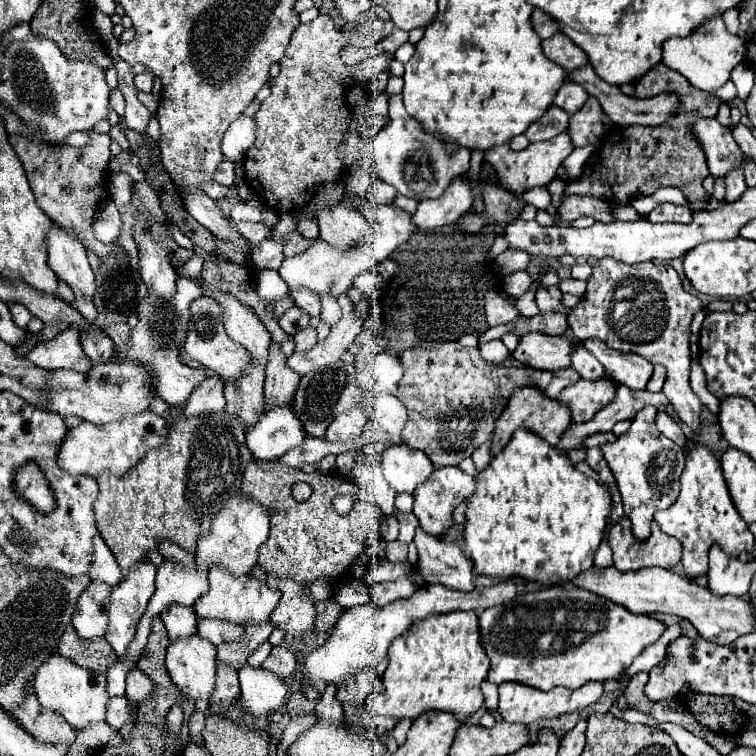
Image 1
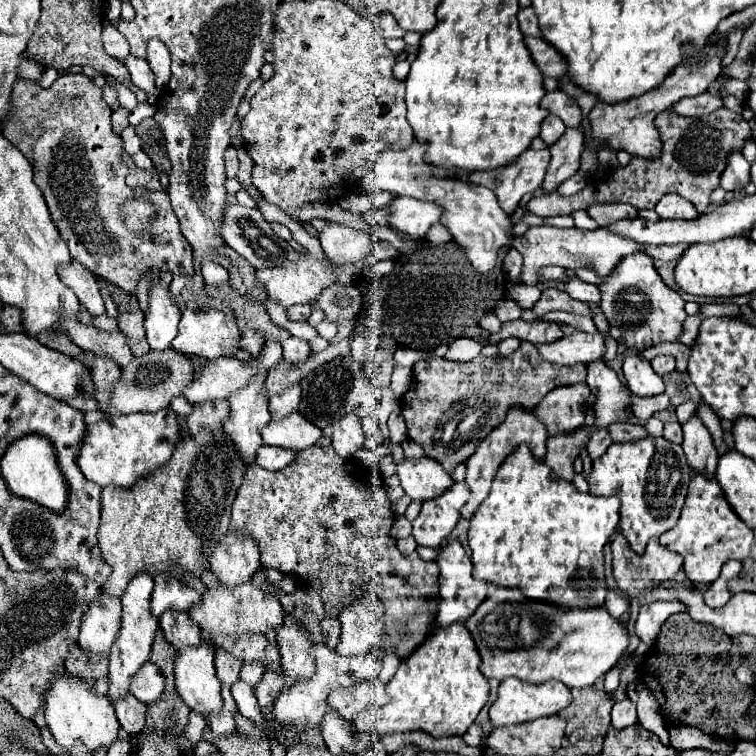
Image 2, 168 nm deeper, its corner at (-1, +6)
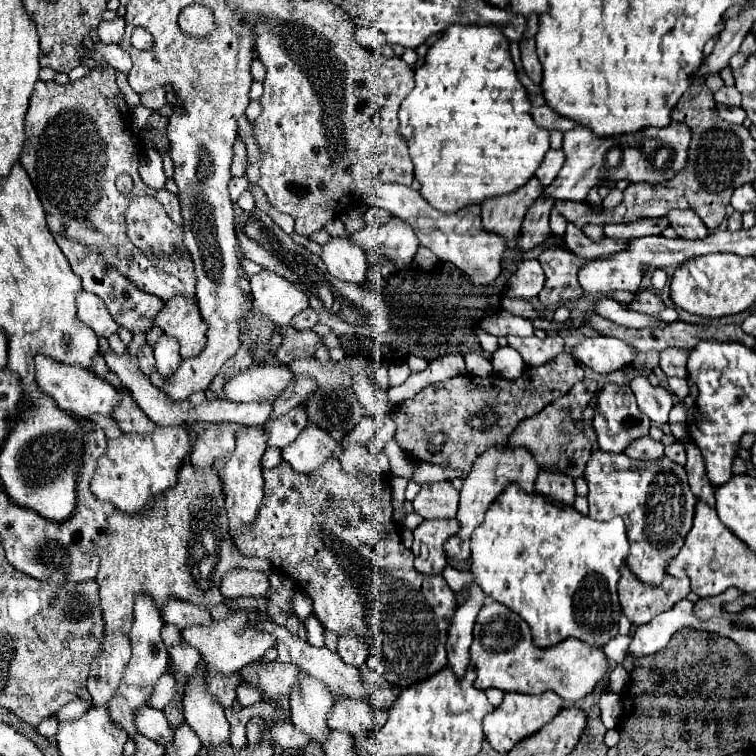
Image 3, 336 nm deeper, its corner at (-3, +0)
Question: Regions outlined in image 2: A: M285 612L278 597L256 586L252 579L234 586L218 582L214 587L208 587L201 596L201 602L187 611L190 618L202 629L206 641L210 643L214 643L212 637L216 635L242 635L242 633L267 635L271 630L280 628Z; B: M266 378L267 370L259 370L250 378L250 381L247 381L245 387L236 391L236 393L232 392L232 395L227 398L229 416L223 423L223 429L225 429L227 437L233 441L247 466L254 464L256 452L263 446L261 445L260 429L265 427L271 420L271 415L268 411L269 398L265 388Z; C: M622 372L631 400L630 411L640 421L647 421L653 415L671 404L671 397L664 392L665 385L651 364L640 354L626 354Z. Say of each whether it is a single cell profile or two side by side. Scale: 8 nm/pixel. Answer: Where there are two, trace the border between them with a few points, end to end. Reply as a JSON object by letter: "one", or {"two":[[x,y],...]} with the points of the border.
{"A":"one","B":"one","C":{"two":[[631,392],[640,396],[651,396],[663,392]]}}

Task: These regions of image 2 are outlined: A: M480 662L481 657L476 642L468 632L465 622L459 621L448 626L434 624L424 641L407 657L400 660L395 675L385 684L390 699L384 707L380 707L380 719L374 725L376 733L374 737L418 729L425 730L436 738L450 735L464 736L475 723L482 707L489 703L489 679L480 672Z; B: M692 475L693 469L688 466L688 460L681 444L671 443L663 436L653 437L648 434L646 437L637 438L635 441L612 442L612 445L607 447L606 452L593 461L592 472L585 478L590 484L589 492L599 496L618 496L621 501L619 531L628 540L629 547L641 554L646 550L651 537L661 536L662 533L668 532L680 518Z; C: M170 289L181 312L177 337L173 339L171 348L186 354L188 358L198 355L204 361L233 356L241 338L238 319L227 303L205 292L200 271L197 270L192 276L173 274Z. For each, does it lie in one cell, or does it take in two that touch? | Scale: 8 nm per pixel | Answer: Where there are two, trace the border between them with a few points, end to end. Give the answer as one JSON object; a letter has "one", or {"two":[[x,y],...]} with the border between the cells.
{"A":"one","B":"one","C":"one"}

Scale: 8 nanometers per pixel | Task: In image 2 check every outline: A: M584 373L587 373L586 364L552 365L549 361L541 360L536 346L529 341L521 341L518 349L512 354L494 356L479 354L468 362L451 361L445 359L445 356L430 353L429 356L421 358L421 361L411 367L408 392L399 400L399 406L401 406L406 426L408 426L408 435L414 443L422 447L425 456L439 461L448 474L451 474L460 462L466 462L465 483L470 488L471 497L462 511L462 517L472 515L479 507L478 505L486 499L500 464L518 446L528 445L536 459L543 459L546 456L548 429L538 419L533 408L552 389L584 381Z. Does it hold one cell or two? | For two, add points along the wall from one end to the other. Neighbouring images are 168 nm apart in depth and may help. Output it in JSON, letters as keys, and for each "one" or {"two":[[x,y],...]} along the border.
{"A":{"two":[[532,408],[514,404],[506,412],[503,420],[474,448],[466,461]]}}

